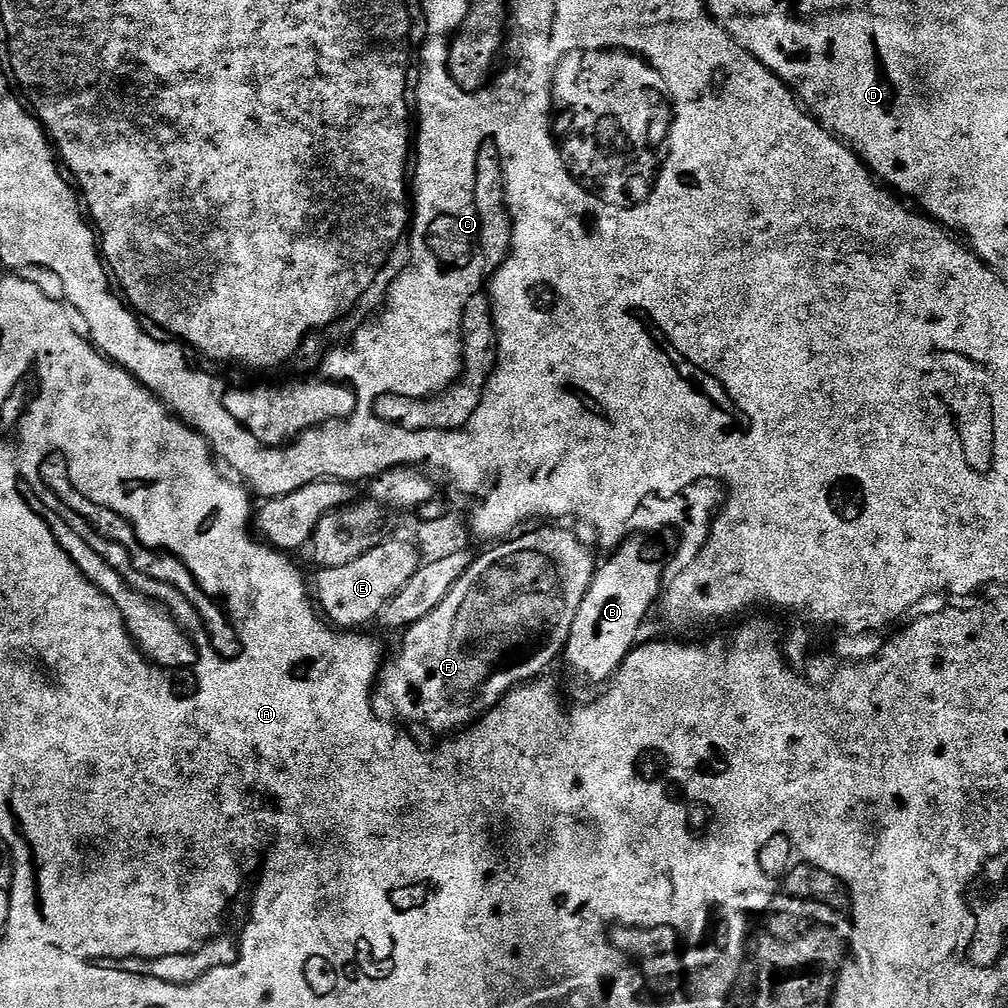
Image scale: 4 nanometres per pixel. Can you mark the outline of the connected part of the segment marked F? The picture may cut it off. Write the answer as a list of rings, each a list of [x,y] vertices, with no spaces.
[[[540,528],[537,532],[528,532],[525,536],[519,536],[505,539],[503,542],[489,547],[492,548],[489,552],[484,552],[481,556],[477,555],[469,564],[466,574],[462,574],[462,578],[458,578],[458,582],[450,590],[450,594],[446,594],[446,598],[442,598],[442,602],[438,602],[438,606],[434,606],[434,610],[430,610],[430,614],[426,614],[426,618],[408,625],[403,633],[404,641],[401,642],[396,657],[392,661],[389,659],[381,667],[378,677],[379,695],[380,692],[384,695],[385,702],[402,719],[409,720],[412,724],[421,724],[422,727],[429,728],[432,732],[444,732],[440,734],[452,734],[457,730],[463,730],[475,724],[485,712],[499,704],[501,698],[511,692],[513,688],[519,688],[520,685],[541,677],[547,673],[544,671],[555,660],[559,661],[563,657],[564,647],[570,638],[570,626],[574,626],[578,606],[582,606],[582,598],[586,598],[586,590],[590,590],[590,582],[596,573],[598,560],[592,557],[591,550],[568,528]]]

